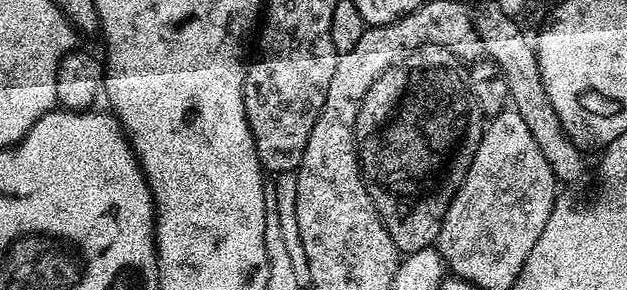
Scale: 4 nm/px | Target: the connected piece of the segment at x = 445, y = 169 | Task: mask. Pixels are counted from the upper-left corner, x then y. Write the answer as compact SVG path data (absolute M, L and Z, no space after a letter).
M430 45L424 49L410 52L403 65L404 67L388 69L379 79L375 79L375 83L371 83L371 91L367 91L367 95L361 100L353 133L357 136L357 159L361 162L361 171L371 199L377 205L377 213L381 216L381 222L387 227L398 253L406 255L428 249L436 242L443 219L449 210L449 204L453 201L453 196L457 194L457 189L463 183L463 179L475 159L475 151L481 142L481 134L485 132L486 122L469 90L466 66L458 61L456 55L447 52L446 49L440 49L437 45Z

